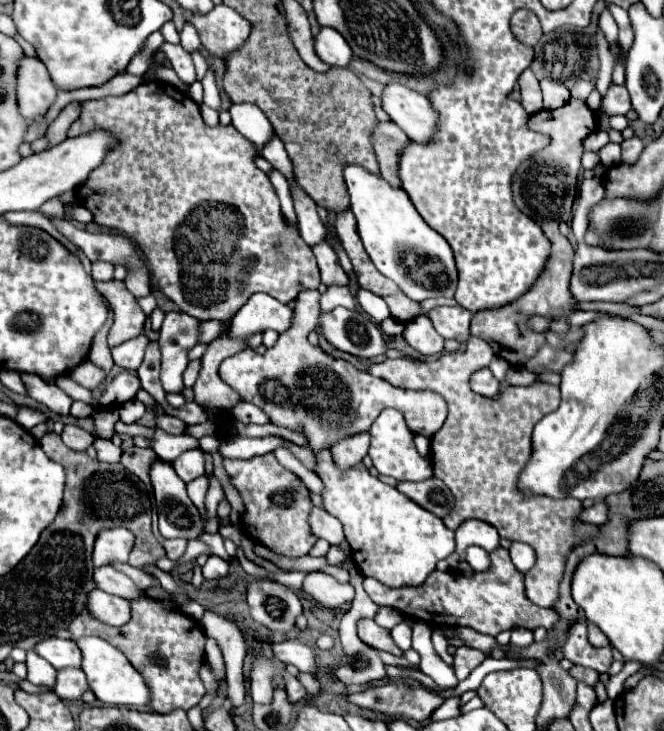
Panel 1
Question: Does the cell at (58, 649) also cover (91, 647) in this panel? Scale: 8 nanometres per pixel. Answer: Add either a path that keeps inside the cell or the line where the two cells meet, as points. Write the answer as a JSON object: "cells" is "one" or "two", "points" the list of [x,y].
{"cells":"two","points":[[76,641],[76,644],[79,644],[80,650],[82,651],[82,669]]}

